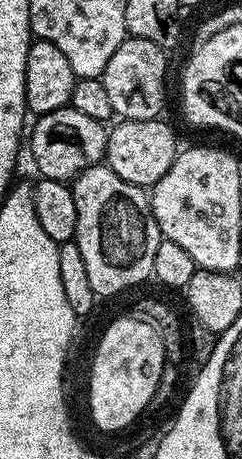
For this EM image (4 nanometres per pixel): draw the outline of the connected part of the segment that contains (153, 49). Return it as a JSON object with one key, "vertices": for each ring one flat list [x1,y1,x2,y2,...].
{"vertices":[[126,36,125,41,115,47,115,55,107,59,107,67,100,79,118,118,156,121,162,116,161,108,165,105,165,57,166,50,151,43,151,39]]}

